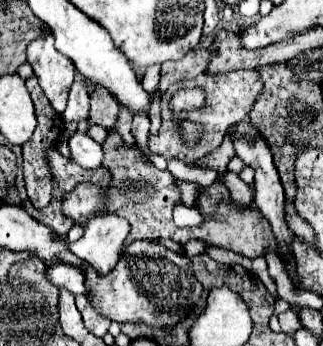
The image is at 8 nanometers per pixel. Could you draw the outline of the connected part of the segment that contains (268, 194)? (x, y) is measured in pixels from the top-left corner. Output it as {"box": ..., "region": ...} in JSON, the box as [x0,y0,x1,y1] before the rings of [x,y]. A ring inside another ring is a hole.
{"box":[229,120,293,242],"region":[[[241,120],[239,124],[233,126],[233,132],[229,132],[231,140],[233,140],[233,148],[235,148],[235,156],[239,156],[245,166],[251,166],[255,170],[255,204],[259,208],[259,212],[265,216],[265,220],[269,220],[269,224],[273,226],[273,234],[277,238],[277,242],[281,238],[289,238],[289,234],[293,234],[287,226],[285,226],[285,194],[283,194],[283,186],[277,174],[277,168],[273,164],[273,154],[269,150],[269,144],[265,142],[263,134],[259,132],[259,128],[255,124],[251,124],[249,120]]]}

